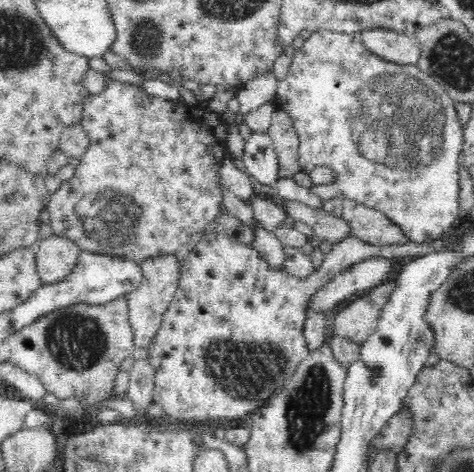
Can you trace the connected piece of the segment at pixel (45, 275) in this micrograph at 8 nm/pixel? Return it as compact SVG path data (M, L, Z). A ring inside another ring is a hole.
M53 235L35 246L35 269L42 285L60 282L70 274L80 248L69 239Z

